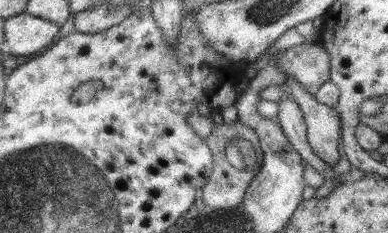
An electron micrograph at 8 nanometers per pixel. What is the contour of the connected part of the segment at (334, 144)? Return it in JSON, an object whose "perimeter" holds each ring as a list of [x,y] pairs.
{"perimeter":[[[288,78],[286,81],[280,80],[280,82],[267,85],[258,91],[258,99],[270,102],[276,102],[280,98],[280,92],[286,92],[290,94],[290,98],[298,104],[300,111],[303,113],[306,125],[306,139],[310,144],[312,151],[317,154],[320,159],[323,159],[327,164],[334,165],[338,159],[338,144],[340,143],[340,128],[341,120],[337,115],[334,107],[323,105],[314,99],[313,96],[306,93],[302,88],[302,85],[298,84],[294,78]]]}

